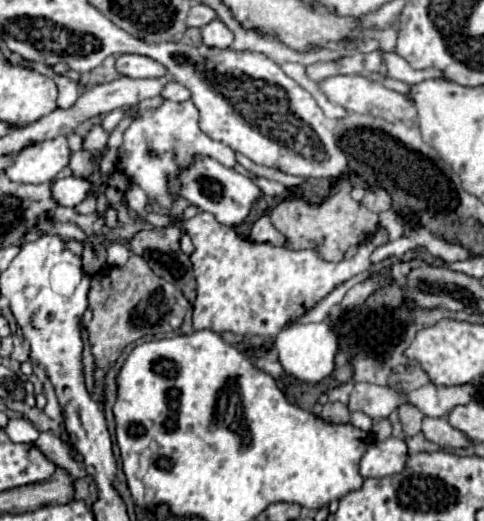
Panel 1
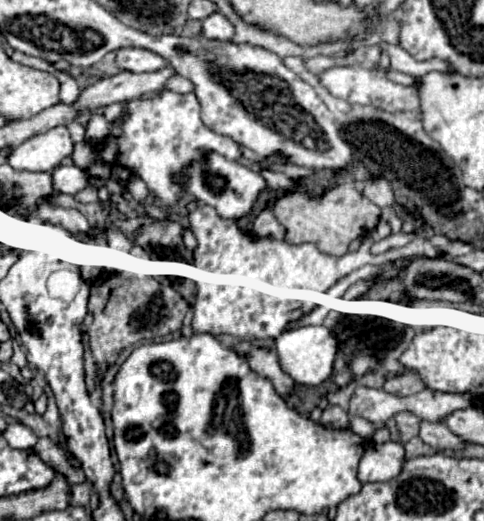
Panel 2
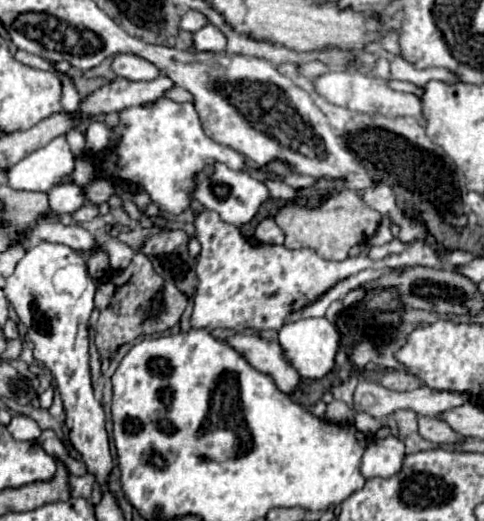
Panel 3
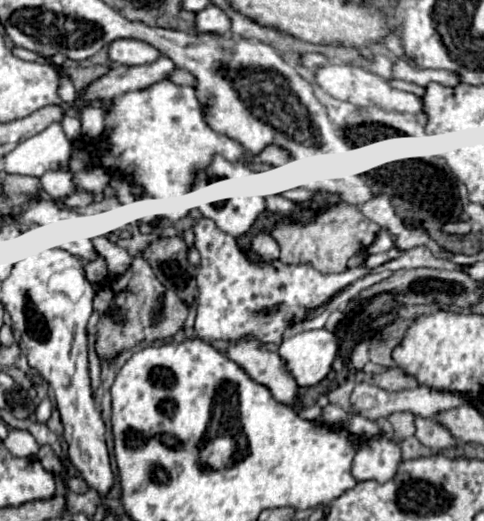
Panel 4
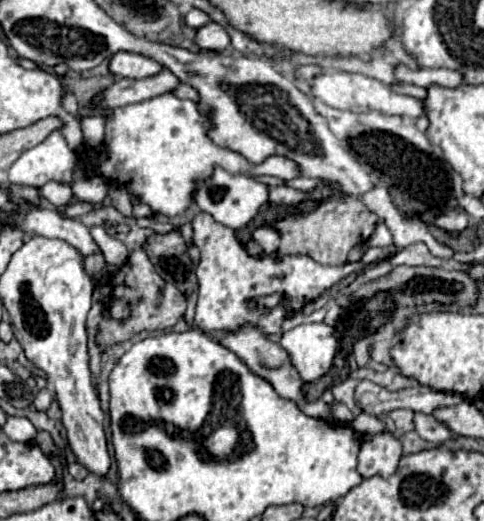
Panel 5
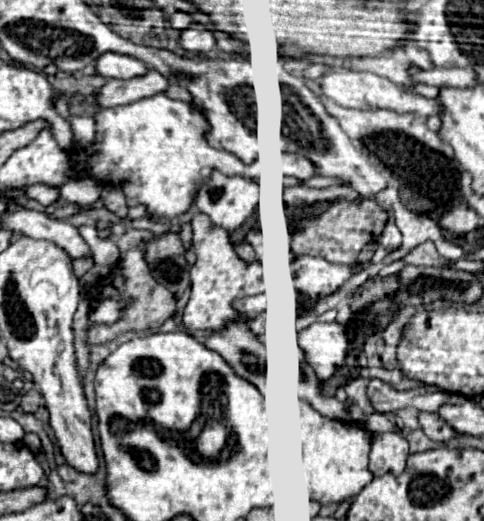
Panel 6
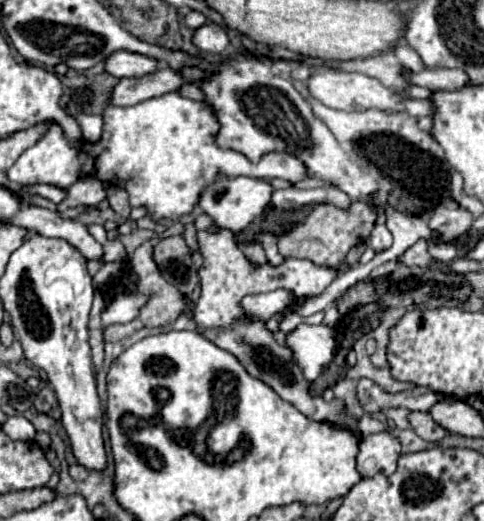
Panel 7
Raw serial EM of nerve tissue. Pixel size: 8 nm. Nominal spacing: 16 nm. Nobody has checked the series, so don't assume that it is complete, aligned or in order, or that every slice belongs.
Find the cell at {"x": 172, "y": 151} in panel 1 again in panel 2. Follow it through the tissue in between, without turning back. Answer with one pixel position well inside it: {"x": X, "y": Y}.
{"x": 164, "y": 136}

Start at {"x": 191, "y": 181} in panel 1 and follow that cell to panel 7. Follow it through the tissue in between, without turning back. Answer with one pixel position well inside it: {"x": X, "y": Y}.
{"x": 233, "y": 204}

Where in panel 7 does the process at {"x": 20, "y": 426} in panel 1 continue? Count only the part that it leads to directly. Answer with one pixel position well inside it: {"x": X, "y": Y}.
{"x": 17, "y": 427}

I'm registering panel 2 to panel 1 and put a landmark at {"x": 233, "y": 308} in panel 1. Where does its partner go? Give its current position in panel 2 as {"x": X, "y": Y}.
{"x": 232, "y": 311}

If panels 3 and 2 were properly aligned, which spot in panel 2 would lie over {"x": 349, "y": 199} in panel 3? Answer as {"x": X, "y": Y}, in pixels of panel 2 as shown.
{"x": 349, "y": 192}

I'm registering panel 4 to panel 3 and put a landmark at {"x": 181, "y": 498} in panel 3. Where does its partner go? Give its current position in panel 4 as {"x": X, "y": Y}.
{"x": 184, "y": 510}

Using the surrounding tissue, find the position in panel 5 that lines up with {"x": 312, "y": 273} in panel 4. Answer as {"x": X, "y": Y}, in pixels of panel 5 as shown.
{"x": 312, "y": 263}

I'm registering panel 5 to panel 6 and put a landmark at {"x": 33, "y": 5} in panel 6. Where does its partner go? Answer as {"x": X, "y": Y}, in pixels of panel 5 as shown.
{"x": 43, "y": 4}

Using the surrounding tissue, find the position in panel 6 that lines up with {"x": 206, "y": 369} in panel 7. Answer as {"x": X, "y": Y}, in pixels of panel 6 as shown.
{"x": 193, "y": 370}

